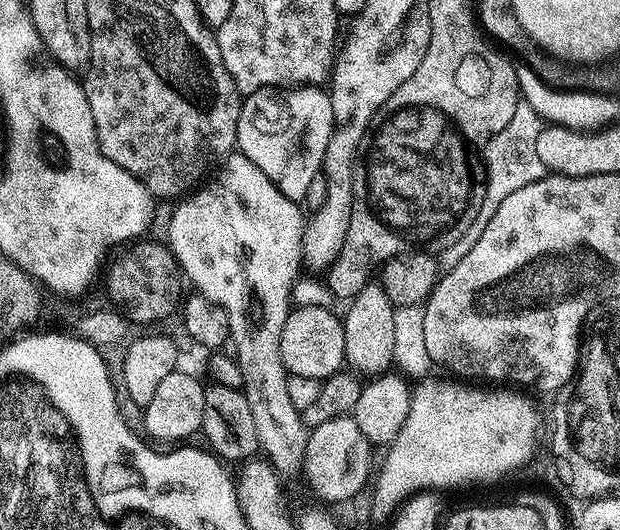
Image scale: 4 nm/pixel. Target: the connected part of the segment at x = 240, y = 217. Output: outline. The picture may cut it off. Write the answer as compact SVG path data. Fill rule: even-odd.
M237 151L231 153L229 157L225 158L225 160L217 166L216 172L205 184L195 188L189 195L183 196L175 205L178 206L175 207L174 214L170 217L170 238L168 238L170 250L174 252L174 257L178 260L178 267L182 270L185 280L189 282L189 284L191 281L191 283L198 288L195 290L197 290L201 296L206 297L212 303L216 303L228 315L230 341L232 342L232 346L234 345L232 353L238 362L240 371L243 372L243 385L241 390L246 394L248 407L252 407L252 420L256 426L258 448L264 454L265 460L273 465L274 470L279 473L279 475L287 475L286 473L301 474L306 463L308 428L305 422L302 421L302 414L299 409L292 407L292 403L288 399L288 374L284 363L280 359L280 331L284 327L284 319L290 314L292 308L292 290L295 281L300 277L300 271L298 271L298 269L301 270L303 268L302 231L304 228L304 213L302 217L301 211L298 210L301 208L299 208L295 202L289 201L250 159Z

